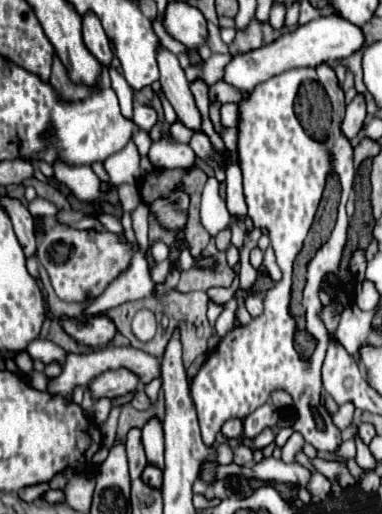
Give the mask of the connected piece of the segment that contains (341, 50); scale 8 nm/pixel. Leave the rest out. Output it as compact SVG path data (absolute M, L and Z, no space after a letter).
M321 16L317 20L311 20L305 26L299 26L297 30L283 34L279 40L275 40L269 46L263 46L259 50L247 52L247 54L237 54L233 56L233 60L227 64L224 70L223 80L231 86L235 86L237 90L243 92L251 92L259 82L265 82L267 78L281 74L285 70L291 68L299 68L299 66L317 66L323 62L335 62L335 60L343 60L355 52L359 52L365 44L365 36L361 32L359 26L351 24L349 20L341 18L341 16Z

